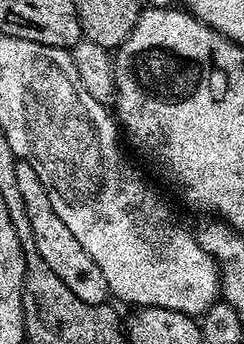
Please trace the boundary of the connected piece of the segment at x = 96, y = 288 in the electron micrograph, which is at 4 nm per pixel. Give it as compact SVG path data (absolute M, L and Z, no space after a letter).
M18 162L18 186L22 201L26 205L30 230L34 232L34 242L38 245L38 253L42 253L42 261L46 261L46 265L50 265L50 269L58 273L58 278L65 283L66 289L70 289L70 293L74 293L74 297L78 297L78 301L86 301L86 305L108 303L110 292L102 269L98 269L98 264L92 260L90 253L82 249L80 242L74 238L74 233L66 229L62 217L54 213L54 205L50 205L52 195L48 192L48 187L42 185L38 173L34 173L28 163Z

